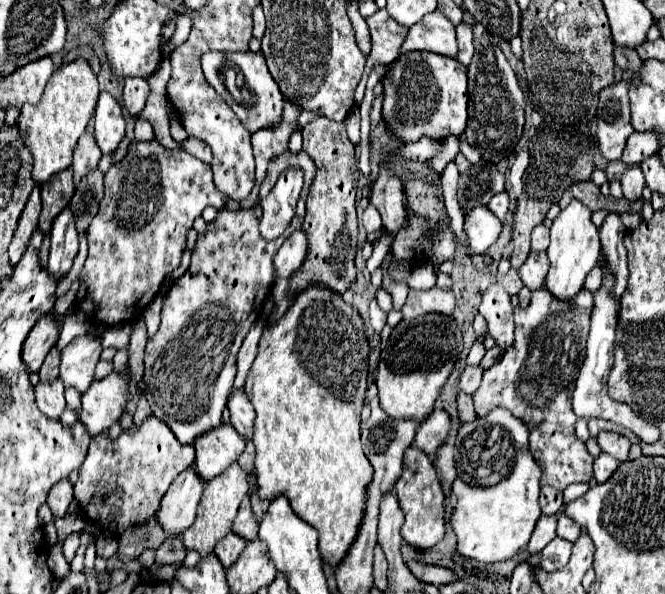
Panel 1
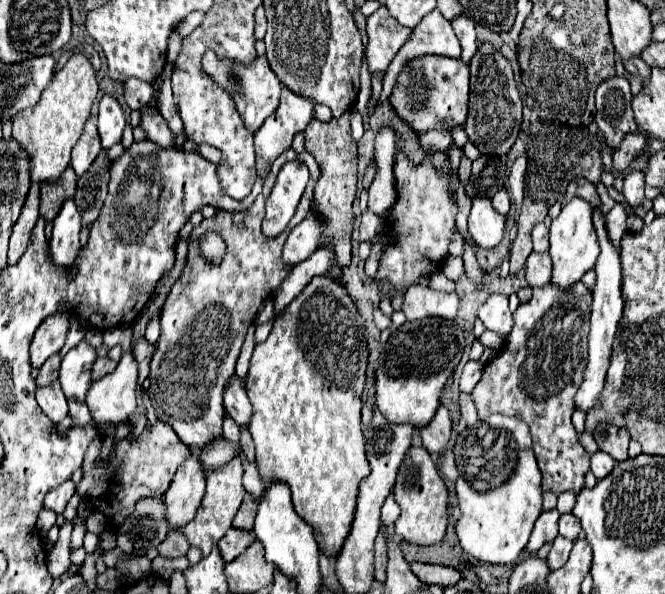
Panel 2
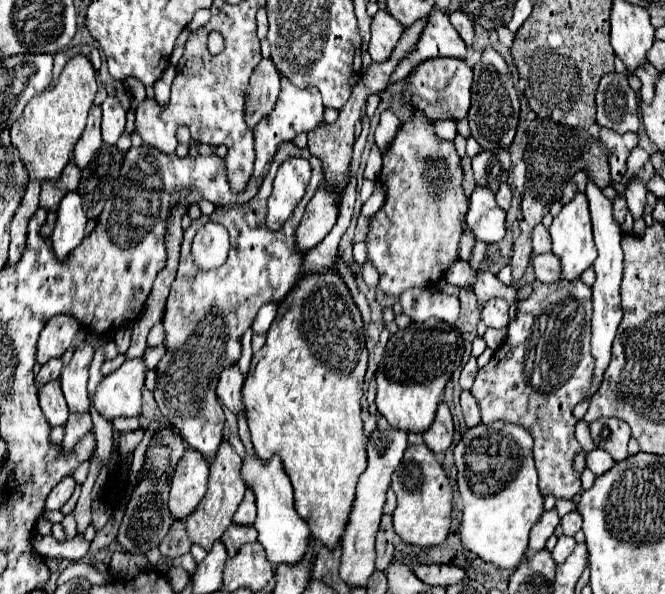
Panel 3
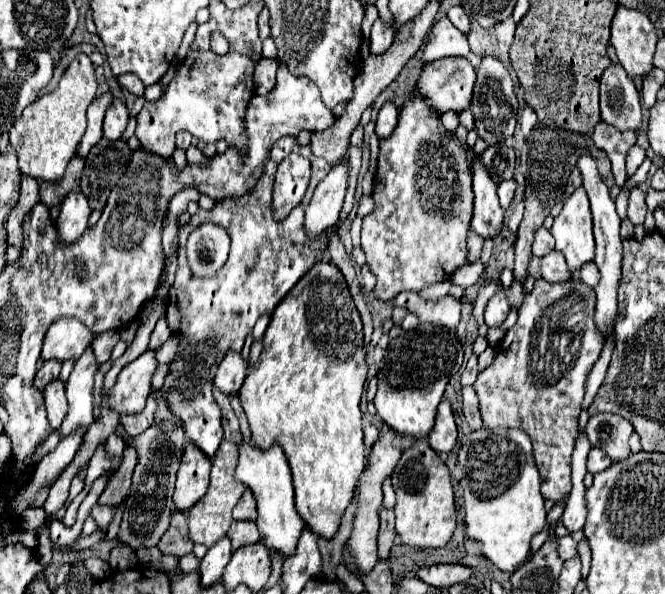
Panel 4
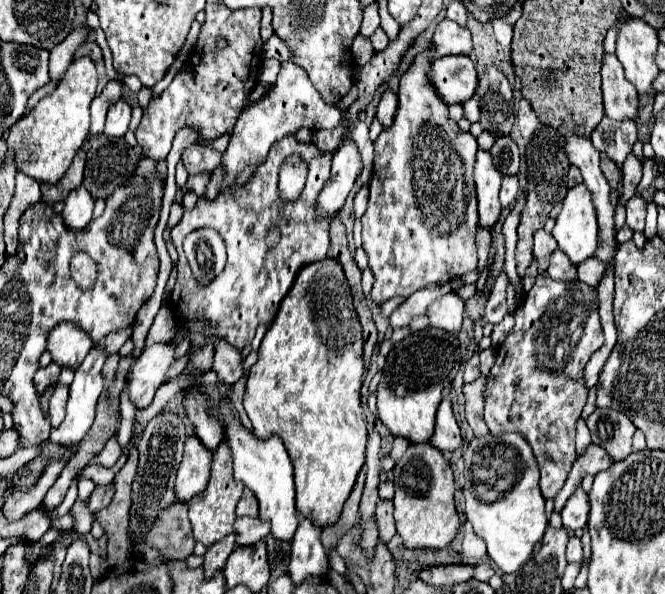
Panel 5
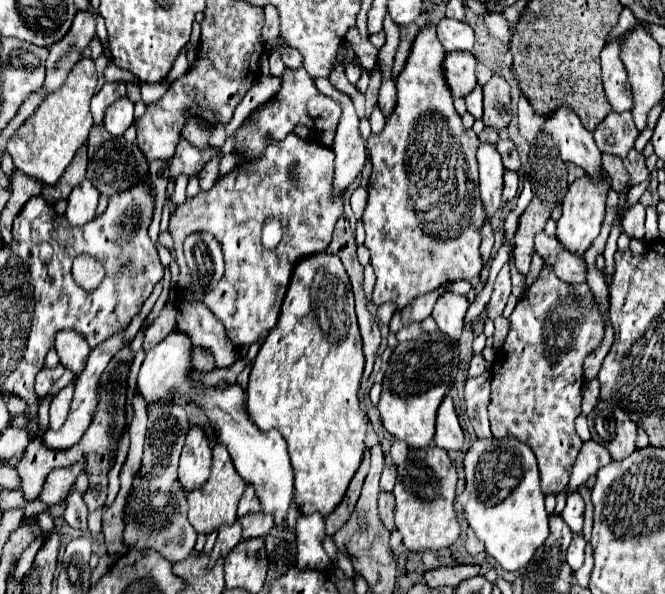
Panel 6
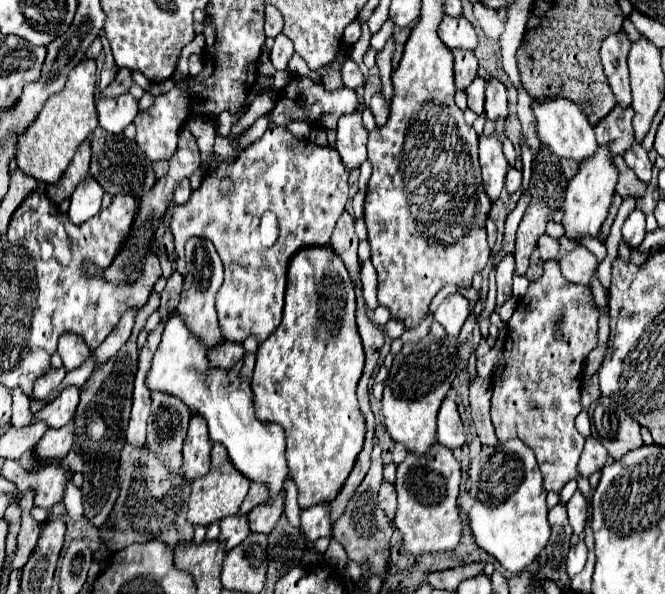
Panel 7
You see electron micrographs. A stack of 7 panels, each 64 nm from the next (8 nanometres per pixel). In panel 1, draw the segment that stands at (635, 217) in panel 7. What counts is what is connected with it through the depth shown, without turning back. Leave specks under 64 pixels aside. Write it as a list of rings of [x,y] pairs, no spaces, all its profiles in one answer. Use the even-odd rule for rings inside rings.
[[[638,166],[628,168],[628,170],[622,174],[620,182],[622,182],[622,192],[624,192],[624,198],[626,198],[626,200],[636,202],[636,200],[642,198],[642,190],[644,190],[646,184],[644,184],[644,174],[642,174],[642,170],[640,170]]]

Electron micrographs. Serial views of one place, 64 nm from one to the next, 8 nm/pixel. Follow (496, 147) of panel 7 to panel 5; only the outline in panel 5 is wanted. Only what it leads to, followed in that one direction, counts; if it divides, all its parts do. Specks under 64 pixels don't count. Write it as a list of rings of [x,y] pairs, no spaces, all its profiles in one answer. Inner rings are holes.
[[[478,150],[476,154],[476,192],[478,192],[478,214],[480,214],[480,226],[490,228],[502,212],[498,192],[502,184],[502,174],[488,150]]]

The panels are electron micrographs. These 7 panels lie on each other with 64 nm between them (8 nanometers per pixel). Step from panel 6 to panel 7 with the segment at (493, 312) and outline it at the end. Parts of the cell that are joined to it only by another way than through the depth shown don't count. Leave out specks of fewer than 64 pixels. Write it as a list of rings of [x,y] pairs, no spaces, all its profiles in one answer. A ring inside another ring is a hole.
[[[506,254],[496,266],[498,304],[504,304],[508,298],[512,298],[512,278],[514,278],[514,256]]]

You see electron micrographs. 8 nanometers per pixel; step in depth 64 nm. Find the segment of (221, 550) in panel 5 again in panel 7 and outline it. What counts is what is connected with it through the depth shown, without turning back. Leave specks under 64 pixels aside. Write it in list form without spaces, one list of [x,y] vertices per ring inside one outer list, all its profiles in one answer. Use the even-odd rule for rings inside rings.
[[[234,514],[228,516],[220,522],[220,540],[226,540],[226,550],[238,546],[248,534],[250,534],[250,524],[248,524],[248,514]]]

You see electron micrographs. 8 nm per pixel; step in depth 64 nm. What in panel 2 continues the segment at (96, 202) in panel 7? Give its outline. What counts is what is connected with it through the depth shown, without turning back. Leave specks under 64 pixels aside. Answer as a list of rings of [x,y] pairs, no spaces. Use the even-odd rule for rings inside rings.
[[[70,198],[54,218],[54,230],[50,238],[52,260],[58,266],[70,266],[74,262],[76,252],[80,250],[80,228],[82,216],[74,198]]]

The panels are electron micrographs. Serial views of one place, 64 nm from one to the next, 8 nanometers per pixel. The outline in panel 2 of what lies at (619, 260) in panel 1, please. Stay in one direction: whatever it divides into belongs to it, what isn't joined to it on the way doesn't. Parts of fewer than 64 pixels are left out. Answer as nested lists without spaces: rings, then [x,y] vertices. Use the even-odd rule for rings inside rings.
[[[616,204],[608,212],[608,232],[612,240],[616,240],[616,246],[620,244],[620,238],[626,234],[626,210],[622,204]]]

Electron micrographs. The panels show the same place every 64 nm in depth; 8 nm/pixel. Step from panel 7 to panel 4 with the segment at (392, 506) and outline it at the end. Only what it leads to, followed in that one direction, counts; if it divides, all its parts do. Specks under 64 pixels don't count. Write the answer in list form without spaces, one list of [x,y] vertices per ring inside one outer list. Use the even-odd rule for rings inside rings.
[[[380,508],[380,534],[378,534],[378,556],[380,556],[380,560],[388,558],[394,536],[396,536],[394,512],[392,512],[392,508]]]

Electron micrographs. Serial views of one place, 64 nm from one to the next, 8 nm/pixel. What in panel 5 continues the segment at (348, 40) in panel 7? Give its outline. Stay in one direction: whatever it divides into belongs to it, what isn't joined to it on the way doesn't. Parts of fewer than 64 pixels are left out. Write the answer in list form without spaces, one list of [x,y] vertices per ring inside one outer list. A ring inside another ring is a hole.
[[[358,34],[353,40],[351,53],[356,64],[362,67],[370,61],[375,52],[370,39]]]

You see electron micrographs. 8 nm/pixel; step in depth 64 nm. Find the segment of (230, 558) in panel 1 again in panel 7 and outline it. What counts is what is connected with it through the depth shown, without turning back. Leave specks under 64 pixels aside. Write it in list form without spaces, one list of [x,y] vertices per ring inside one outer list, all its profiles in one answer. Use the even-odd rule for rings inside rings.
[[[284,492],[276,496],[276,500],[268,500],[264,504],[258,504],[248,516],[250,516],[250,530],[270,534],[284,514]]]

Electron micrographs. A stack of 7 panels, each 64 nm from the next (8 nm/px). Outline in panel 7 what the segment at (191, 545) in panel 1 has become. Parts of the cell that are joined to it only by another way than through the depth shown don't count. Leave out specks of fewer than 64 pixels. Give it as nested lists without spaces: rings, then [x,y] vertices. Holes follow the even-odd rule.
[[[212,444],[212,464],[206,476],[198,478],[192,482],[192,498],[190,498],[190,512],[188,512],[188,520],[192,524],[202,524],[208,526],[214,520],[222,520],[230,514],[236,514],[242,500],[246,498],[250,488],[250,480],[242,476],[240,470],[234,468],[234,464],[228,460],[226,448],[222,444]]]

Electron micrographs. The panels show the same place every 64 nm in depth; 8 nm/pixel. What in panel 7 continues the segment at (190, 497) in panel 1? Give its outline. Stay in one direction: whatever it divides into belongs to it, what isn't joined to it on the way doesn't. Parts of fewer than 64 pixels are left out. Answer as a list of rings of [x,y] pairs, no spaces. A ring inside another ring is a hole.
[[[194,414],[182,450],[184,454],[182,472],[190,482],[204,476],[204,472],[210,468],[210,448],[212,442],[208,436],[208,422],[204,422],[204,416]]]

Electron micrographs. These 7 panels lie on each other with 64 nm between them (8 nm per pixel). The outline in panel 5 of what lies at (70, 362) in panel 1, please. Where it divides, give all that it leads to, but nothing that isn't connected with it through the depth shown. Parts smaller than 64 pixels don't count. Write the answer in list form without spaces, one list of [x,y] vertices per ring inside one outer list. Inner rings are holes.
[[[92,348],[88,352],[88,356],[84,358],[84,362],[80,364],[80,370],[76,370],[76,376],[74,376],[74,382],[70,384],[70,400],[68,400],[68,408],[66,408],[66,418],[64,422],[60,424],[60,428],[52,430],[50,432],[50,442],[52,444],[78,444],[90,430],[92,422],[94,422],[94,416],[96,416],[96,404],[98,404],[98,398],[102,394],[102,388],[104,388],[104,378],[102,378],[102,366],[106,362],[108,354],[100,348]]]

